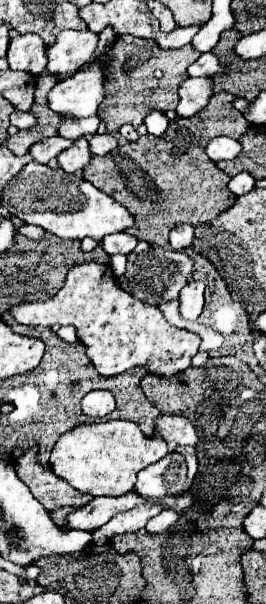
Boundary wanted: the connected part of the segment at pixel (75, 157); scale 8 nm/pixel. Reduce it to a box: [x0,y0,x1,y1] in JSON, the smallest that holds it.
[57,137,91,173]

